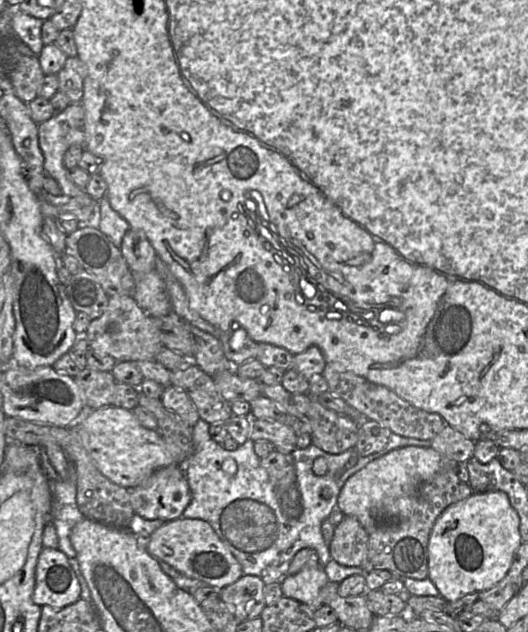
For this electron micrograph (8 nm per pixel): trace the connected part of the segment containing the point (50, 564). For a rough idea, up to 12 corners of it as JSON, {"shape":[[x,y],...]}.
{"shape":[[43,548],[33,602],[63,608],[80,599],[68,557]]}

